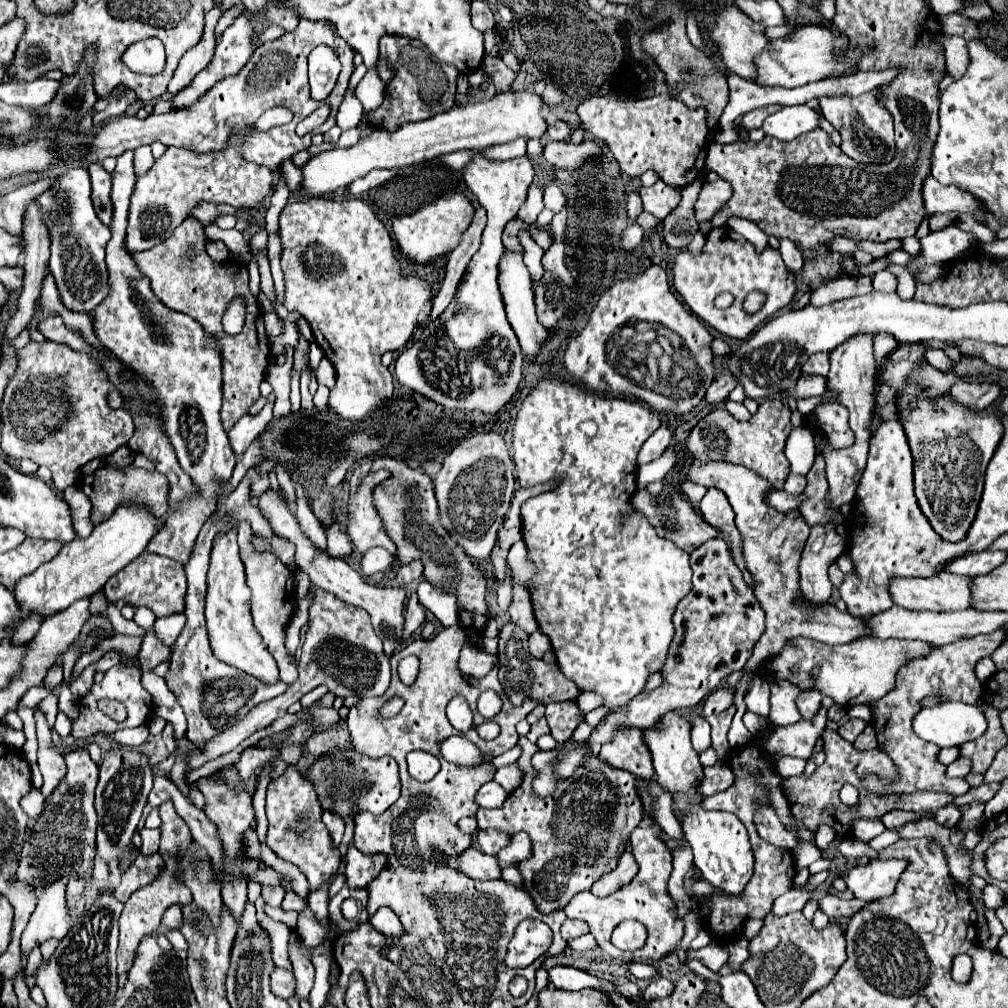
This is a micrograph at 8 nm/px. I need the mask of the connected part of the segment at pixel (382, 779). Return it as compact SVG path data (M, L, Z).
M348 748L344 752L334 752L330 756L322 756L320 760L316 760L316 764L306 774L306 778L314 782L322 808L332 810L340 816L346 816L346 814L354 816L360 810L370 810L374 814L382 814L400 796L398 766L394 764L394 760L390 760L390 756L370 760L368 756L358 756L358 752L354 752L352 748Z

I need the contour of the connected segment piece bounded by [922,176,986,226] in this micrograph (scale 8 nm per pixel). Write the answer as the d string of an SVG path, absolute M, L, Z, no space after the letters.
M932 176L926 178L922 194L924 194L924 206L930 216L948 214L948 212L954 212L958 216L968 214L978 224L986 226L986 216L980 208L980 202L976 196L970 196L968 192L962 192L960 188L954 188L954 186L942 186Z

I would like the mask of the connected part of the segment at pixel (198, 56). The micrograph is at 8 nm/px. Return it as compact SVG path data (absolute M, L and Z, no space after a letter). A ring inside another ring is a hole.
M212 8L206 14L206 18L204 18L204 34L202 34L200 42L182 56L182 60L180 60L180 64L178 64L172 80L168 84L168 92L170 94L176 94L178 90L182 90L186 84L190 84L190 80L194 80L194 76L206 64L210 64L210 60L214 56L214 48L216 48L214 26L216 26L216 22L218 22L220 16L222 16L222 12L218 8Z

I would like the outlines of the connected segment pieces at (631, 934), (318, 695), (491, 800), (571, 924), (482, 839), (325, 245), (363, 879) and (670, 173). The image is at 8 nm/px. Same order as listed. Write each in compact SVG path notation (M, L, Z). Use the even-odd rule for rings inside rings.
M635 920L620 923L613 931L612 943L621 950L634 951L646 942L646 928Z
M320 685L316 687L314 690L308 692L300 699L300 704L302 704L302 708L308 708L310 704L314 704L314 702L318 702L328 692L328 688L325 685Z
M486 782L480 790L478 790L478 804L484 806L484 808L502 808L504 800L508 798L508 792L496 784L496 782Z
M566 920L562 924L562 938L564 940L572 940L576 936L582 936L582 934L588 934L588 926L580 920Z
M478 830L476 842L482 852L496 856L502 848L506 848L510 844L510 834L502 832L502 830Z
M323 198L313 199L308 202L308 199L297 199L289 201L282 214L280 214L280 236L282 236L282 270L284 270L284 278L286 278L286 302L284 306L290 312L298 312L300 316L304 316L308 320L308 324L312 324L312 332L314 332L314 340L318 342L318 346L324 350L324 356L334 364L336 368L336 386L330 390L330 406L348 420L356 420L362 422L366 420L374 410L382 408L392 396L394 396L394 378L390 374L388 368L384 368L380 364L380 356L388 350L400 350L412 336L414 328L420 326L432 310L432 284L428 284L426 280L422 280L416 270L412 270L410 266L404 266L404 260L400 258L388 230L384 228L384 224L374 216L374 212L368 208L368 204L364 204L362 200L323 200Z
M348 844L346 852L346 868L344 876L346 877L348 888L364 888L370 884L374 874L386 866L386 856L366 856L360 854L354 844Z
M660 94L660 96L652 96L652 98L644 98L644 100L618 100L618 98L594 96L594 98L584 100L578 106L578 116L580 116L582 124L588 128L592 138L608 144L610 152L614 154L614 158L620 164L620 170L626 172L628 176L642 176L642 172L654 170L672 188L684 188L686 184L694 182L704 168L706 136L708 136L704 108L692 110L670 94Z

